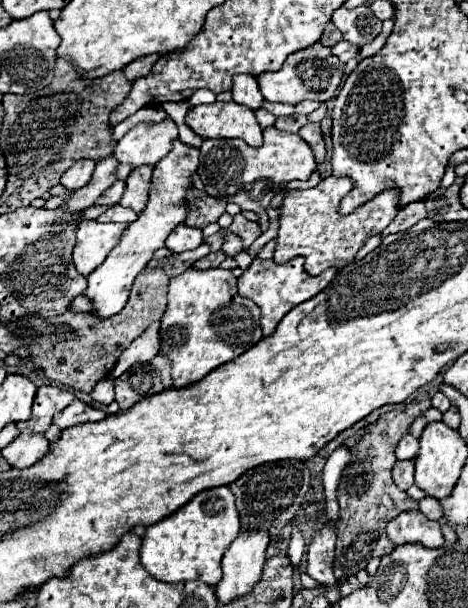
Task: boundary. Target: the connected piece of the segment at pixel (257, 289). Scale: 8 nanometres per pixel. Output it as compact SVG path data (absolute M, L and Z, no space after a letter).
M295 257L295 259L291 259L289 263L283 263L283 265L277 265L273 259L267 259L267 261L255 259L253 265L239 277L239 295L251 299L261 309L261 329L263 329L265 337L275 331L279 321L295 305L299 305L299 303L315 297L317 293L321 293L331 283L331 279L337 275L337 269L327 269L317 277L307 275L307 271L303 269L303 263L305 263L303 257Z

